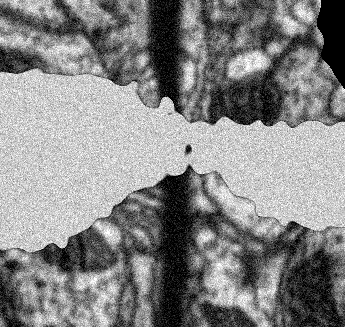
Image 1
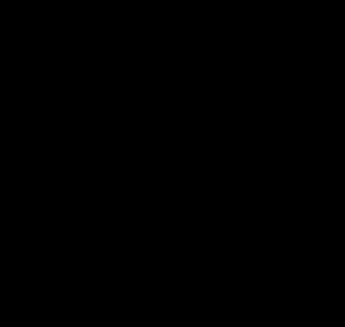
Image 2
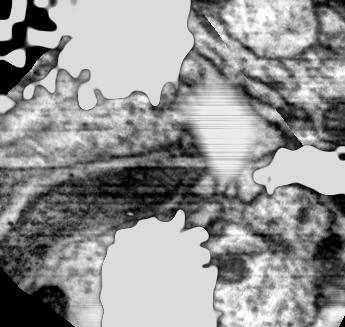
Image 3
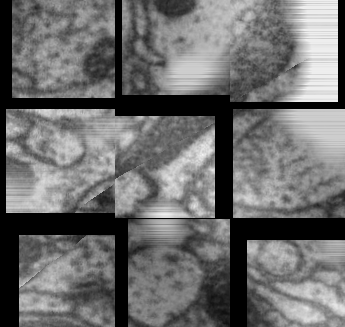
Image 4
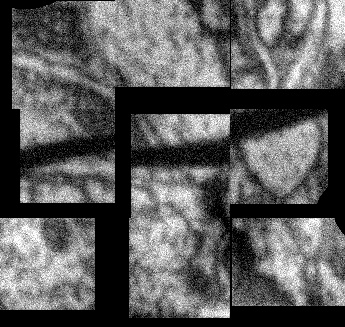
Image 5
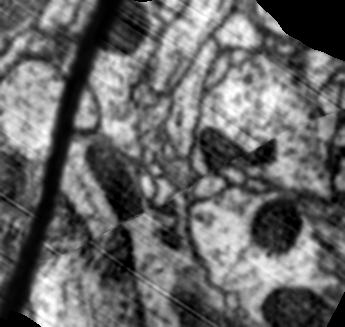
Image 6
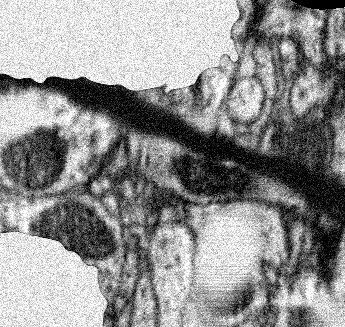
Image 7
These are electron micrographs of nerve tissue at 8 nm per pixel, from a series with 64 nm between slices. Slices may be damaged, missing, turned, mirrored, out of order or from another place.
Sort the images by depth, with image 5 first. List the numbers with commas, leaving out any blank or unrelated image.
5, 3, 4, 6, 1, 7

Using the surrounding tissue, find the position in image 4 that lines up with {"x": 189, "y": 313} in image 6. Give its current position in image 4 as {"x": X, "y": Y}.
{"x": 269, "y": 60}

